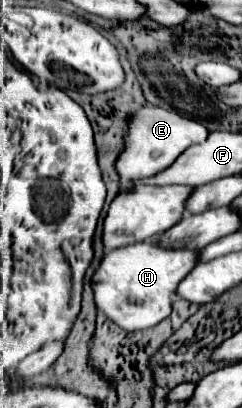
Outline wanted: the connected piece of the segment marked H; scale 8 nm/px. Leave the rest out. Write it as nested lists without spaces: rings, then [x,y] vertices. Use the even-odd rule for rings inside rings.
[[[157,238],[107,252],[93,274],[97,308],[127,332],[153,328],[165,320],[171,314],[175,288],[199,264],[199,250],[167,250]]]

